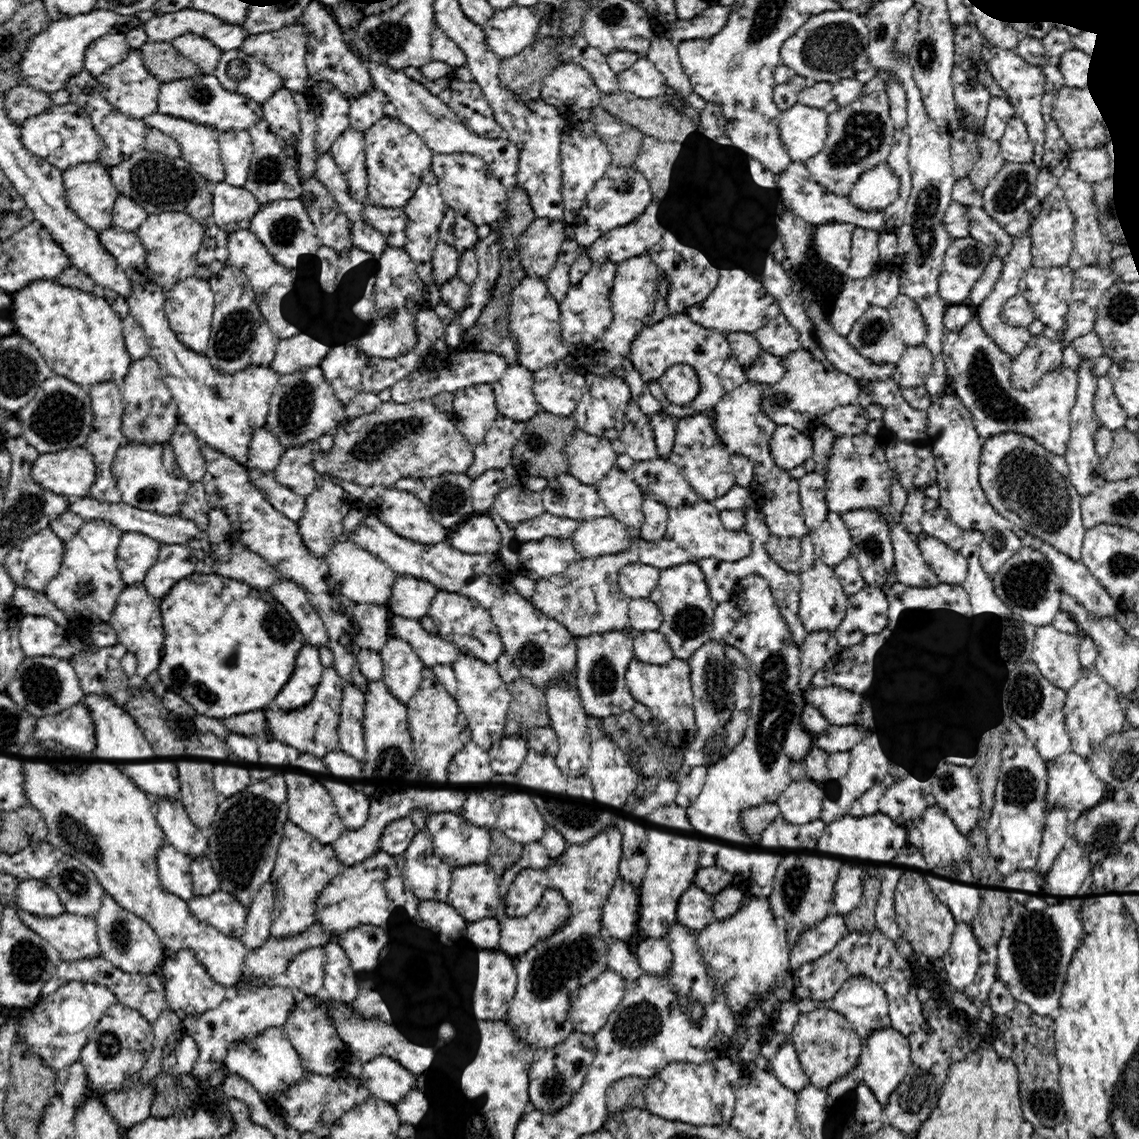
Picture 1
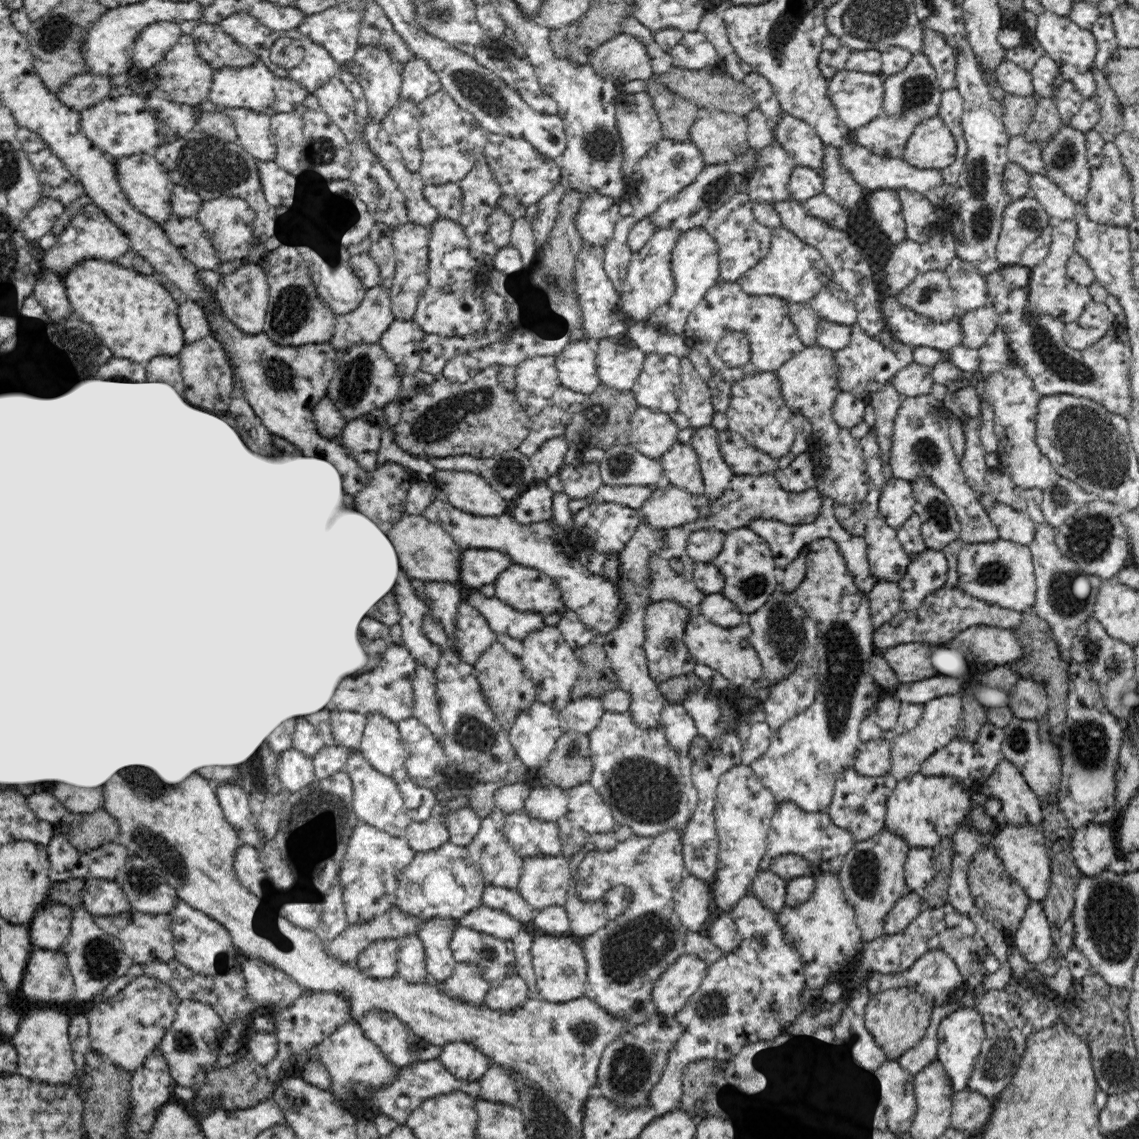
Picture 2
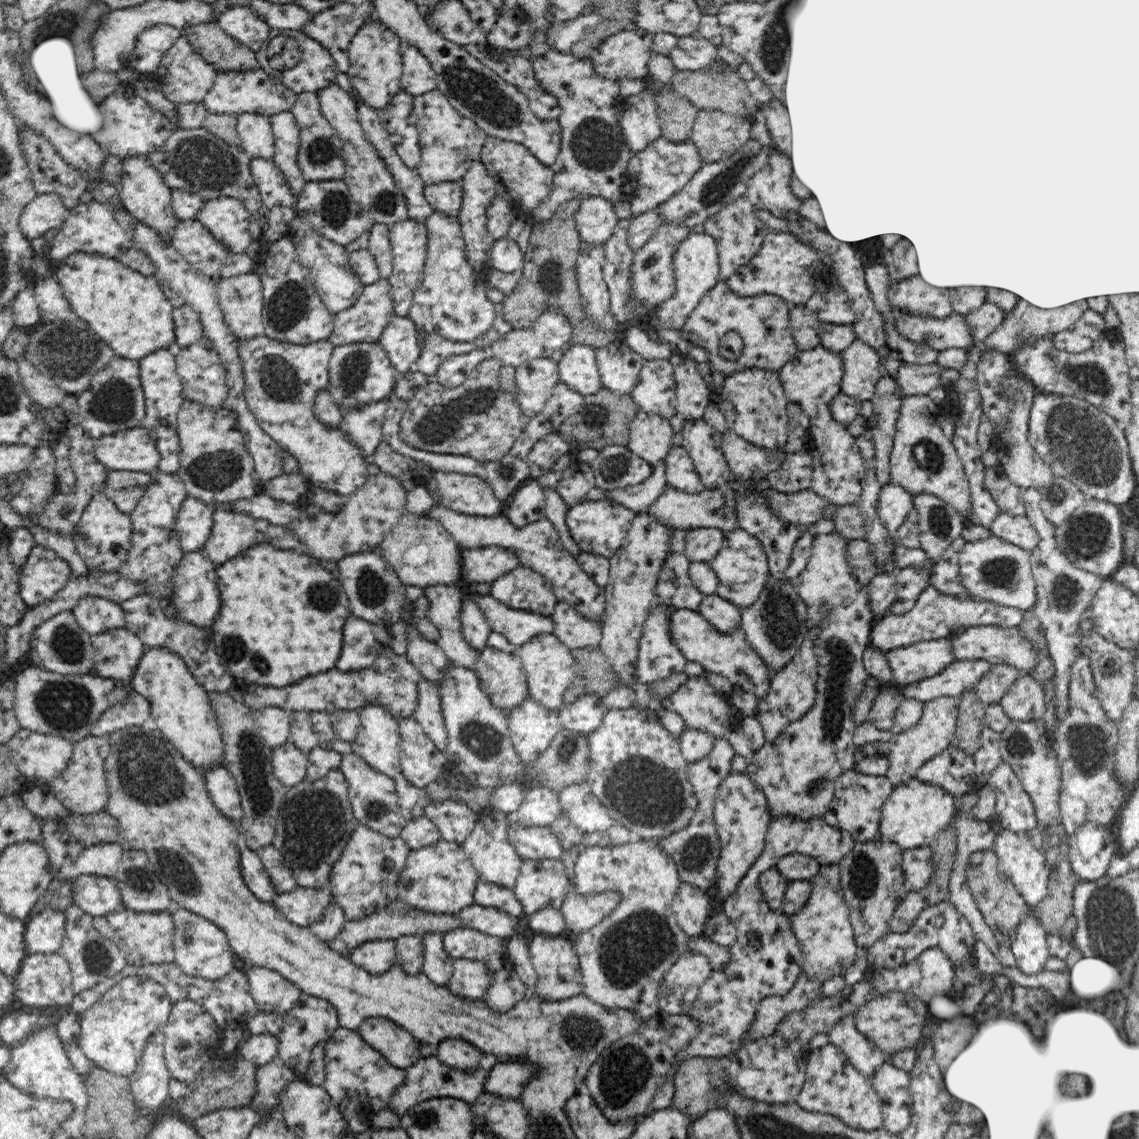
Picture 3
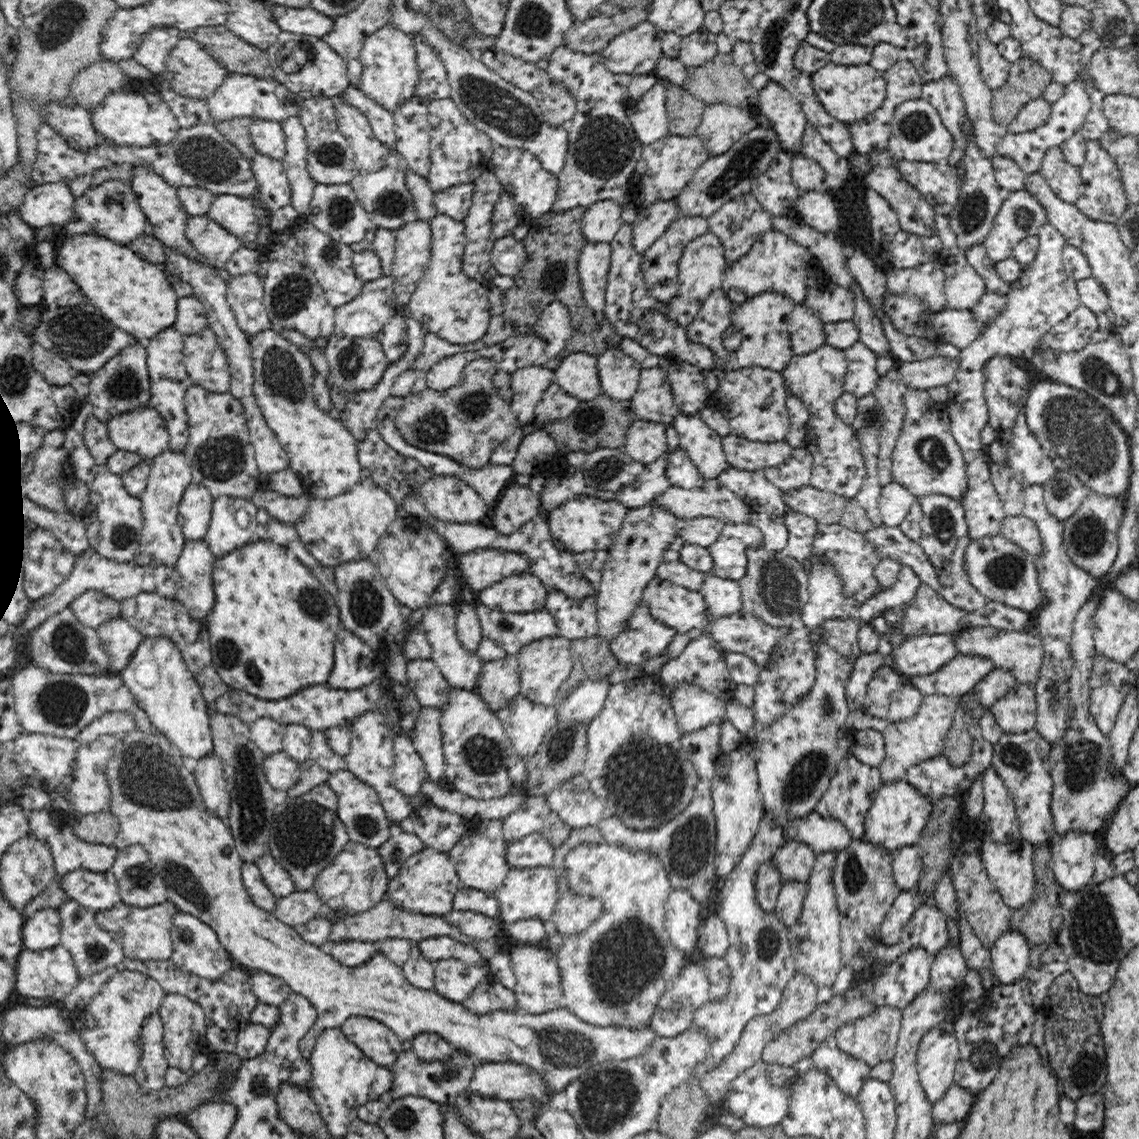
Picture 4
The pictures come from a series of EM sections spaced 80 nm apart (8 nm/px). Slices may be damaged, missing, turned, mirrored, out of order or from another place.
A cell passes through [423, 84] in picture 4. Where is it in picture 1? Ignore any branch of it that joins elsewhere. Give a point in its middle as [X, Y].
[366, 109]

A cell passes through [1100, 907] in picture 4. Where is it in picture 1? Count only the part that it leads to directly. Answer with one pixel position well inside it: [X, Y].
[1037, 942]

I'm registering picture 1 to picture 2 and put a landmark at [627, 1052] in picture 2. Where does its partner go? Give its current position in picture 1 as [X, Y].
[548, 1071]

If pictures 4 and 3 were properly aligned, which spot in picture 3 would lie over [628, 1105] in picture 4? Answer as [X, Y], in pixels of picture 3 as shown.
[638, 1082]

